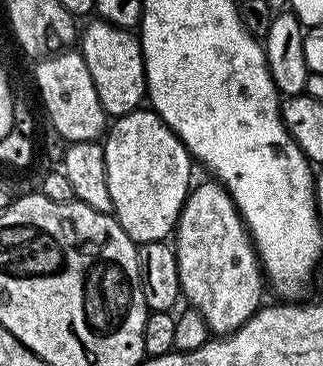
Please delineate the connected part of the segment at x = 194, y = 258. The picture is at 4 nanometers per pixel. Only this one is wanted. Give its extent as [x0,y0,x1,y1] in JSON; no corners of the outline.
[175,180,263,335]

